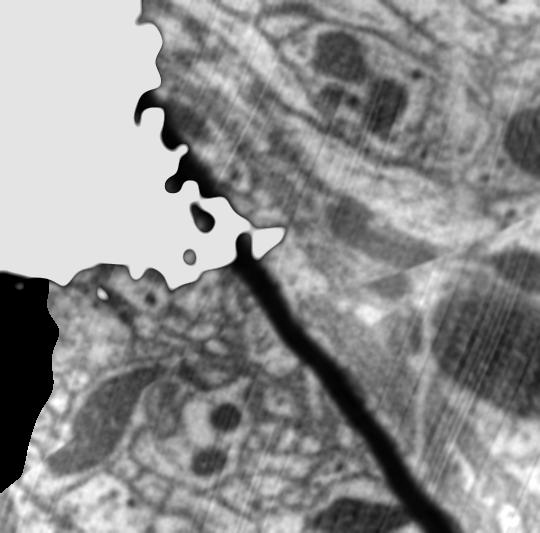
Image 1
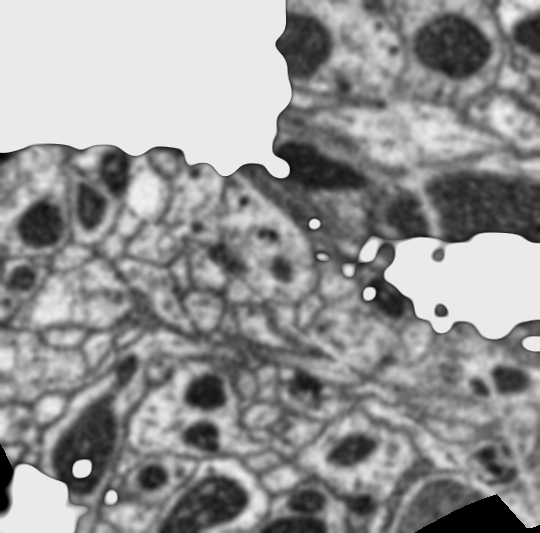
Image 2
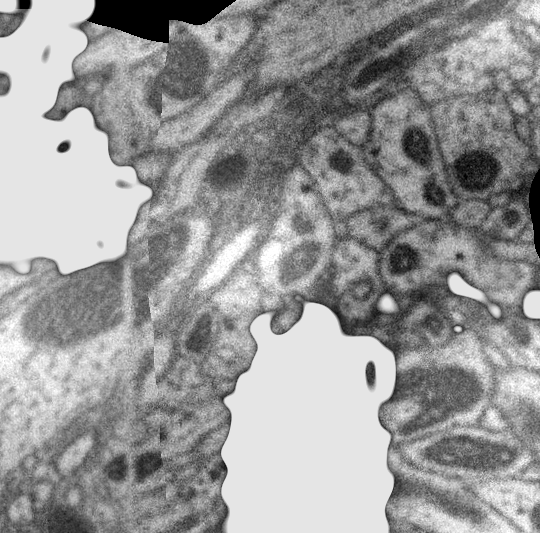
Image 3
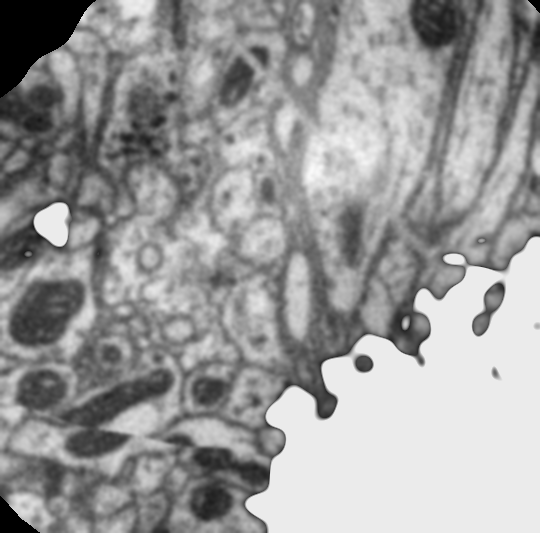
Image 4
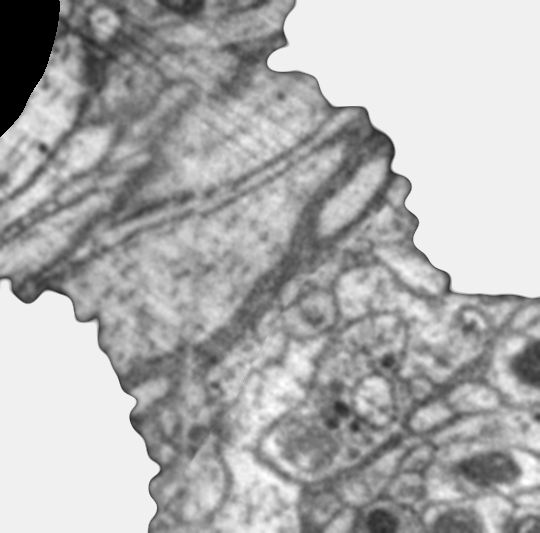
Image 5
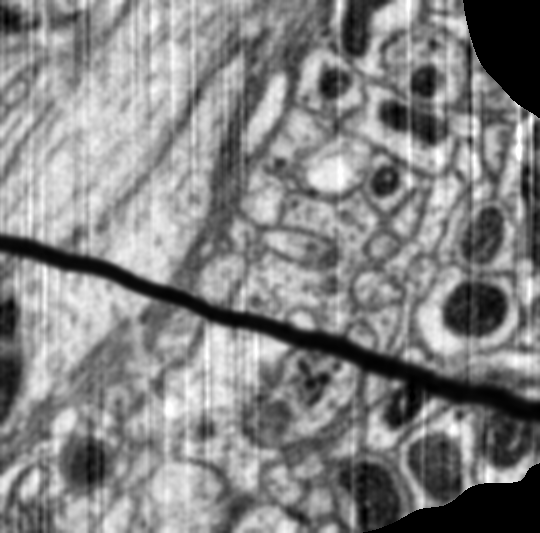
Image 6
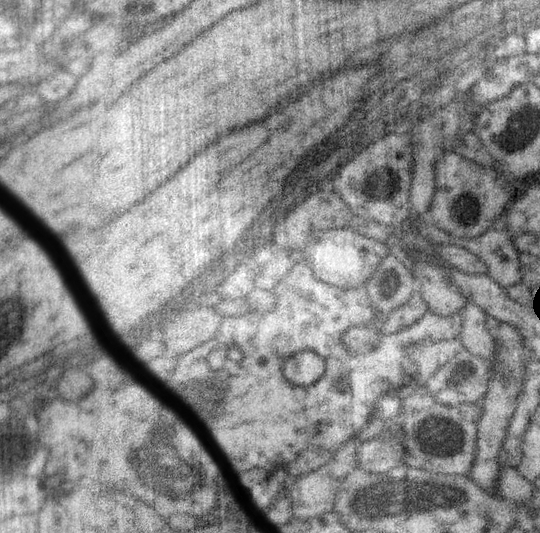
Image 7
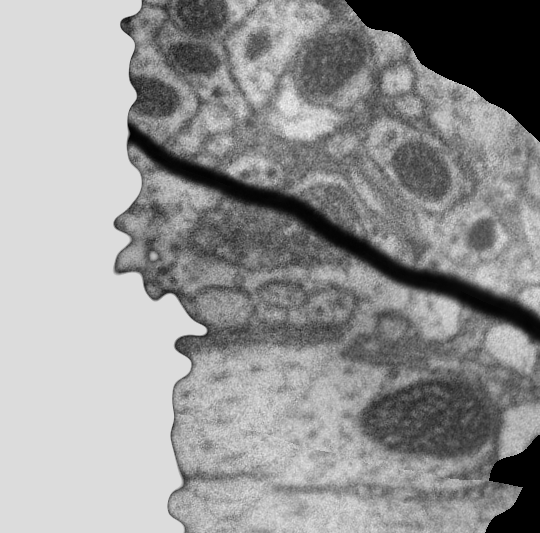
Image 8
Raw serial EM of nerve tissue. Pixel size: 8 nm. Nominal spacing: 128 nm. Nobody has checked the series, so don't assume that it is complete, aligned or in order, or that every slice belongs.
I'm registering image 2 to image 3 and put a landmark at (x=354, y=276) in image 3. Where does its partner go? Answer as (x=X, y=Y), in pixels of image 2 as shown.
(x=189, y=274)

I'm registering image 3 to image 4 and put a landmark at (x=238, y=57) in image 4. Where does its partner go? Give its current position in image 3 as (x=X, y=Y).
(x=138, y=474)

